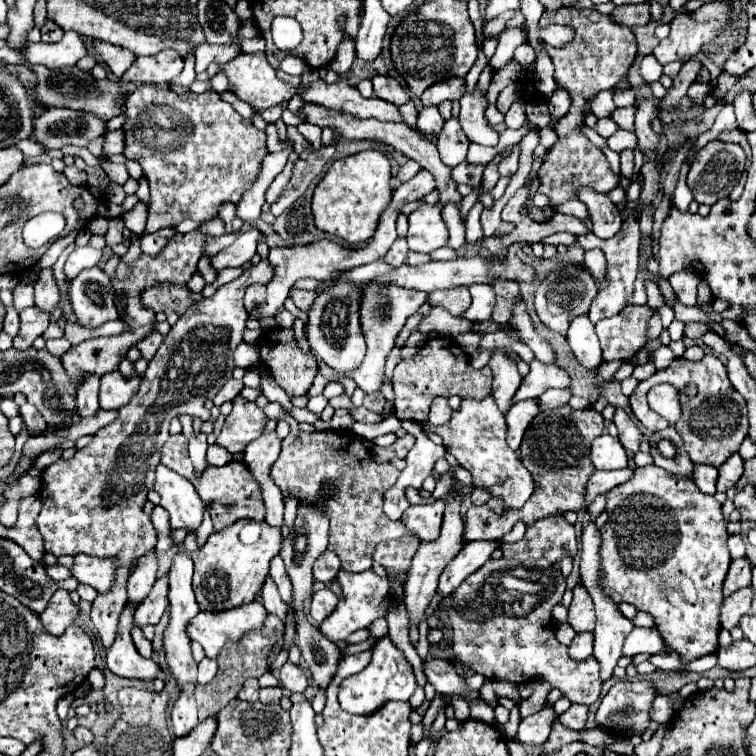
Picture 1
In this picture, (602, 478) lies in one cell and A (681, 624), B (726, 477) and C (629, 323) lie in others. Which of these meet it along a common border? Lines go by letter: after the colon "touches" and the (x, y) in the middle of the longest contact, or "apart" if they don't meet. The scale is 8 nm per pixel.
A: touches (620, 483)
B: apart
C: apart

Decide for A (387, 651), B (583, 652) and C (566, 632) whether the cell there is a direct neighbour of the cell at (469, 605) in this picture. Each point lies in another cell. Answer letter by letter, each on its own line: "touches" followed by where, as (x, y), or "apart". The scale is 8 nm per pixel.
A: apart
B: touches (575, 659)
C: touches (557, 639)

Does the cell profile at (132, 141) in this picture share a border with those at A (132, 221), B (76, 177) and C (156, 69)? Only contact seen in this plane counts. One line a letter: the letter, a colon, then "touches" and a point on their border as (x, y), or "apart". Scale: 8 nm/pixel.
A: touches (146, 218)
B: apart
C: touches (152, 84)

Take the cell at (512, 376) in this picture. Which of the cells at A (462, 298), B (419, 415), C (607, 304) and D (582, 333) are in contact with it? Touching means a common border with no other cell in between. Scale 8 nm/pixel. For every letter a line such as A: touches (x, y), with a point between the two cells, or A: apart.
A: apart
B: touches (492, 379)
C: apart
D: apart

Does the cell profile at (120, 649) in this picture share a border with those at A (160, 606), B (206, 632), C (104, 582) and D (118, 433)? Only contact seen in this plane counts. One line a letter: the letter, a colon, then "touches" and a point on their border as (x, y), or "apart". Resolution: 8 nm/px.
A: touches (133, 615)
B: apart
C: apart
D: touches (117, 626)

